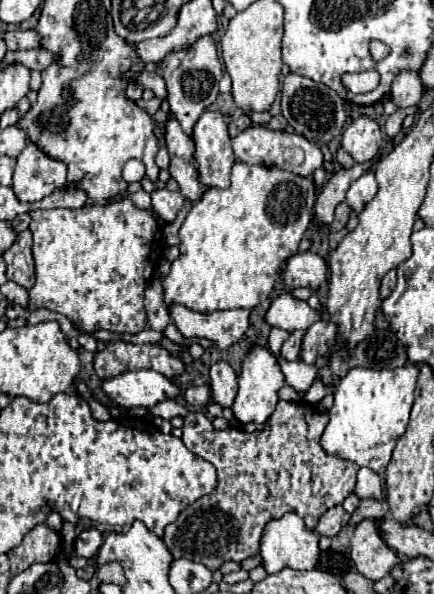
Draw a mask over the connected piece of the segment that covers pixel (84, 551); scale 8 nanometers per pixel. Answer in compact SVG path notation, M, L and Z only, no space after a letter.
M97 529L81 531L79 537L77 537L77 541L75 541L75 547L73 547L71 555L91 559L97 553L97 549L101 547L101 543L103 543L103 535Z

